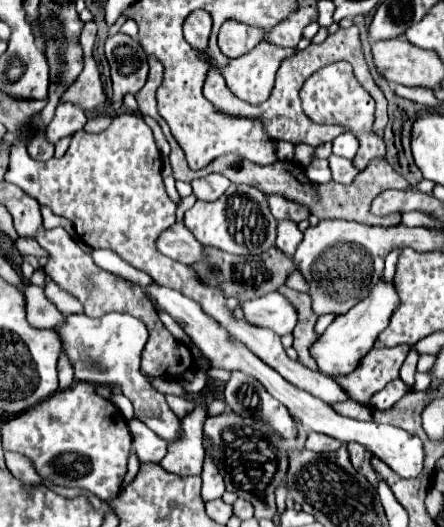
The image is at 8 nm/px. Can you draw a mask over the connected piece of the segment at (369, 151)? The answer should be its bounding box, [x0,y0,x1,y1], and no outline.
[300,61,386,171]

